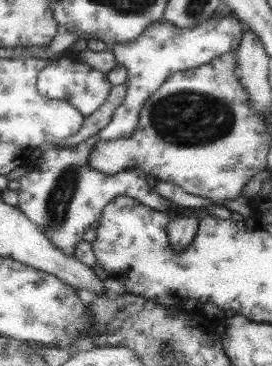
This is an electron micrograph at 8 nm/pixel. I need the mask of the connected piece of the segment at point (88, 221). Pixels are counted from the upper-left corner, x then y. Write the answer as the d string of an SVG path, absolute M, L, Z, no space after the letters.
M218 18L218 20L206 20L196 28L176 28L166 22L156 22L148 26L142 36L132 40L130 44L116 44L112 48L116 64L120 64L126 70L126 94L120 106L112 112L110 124L106 124L102 130L98 130L90 140L84 140L76 146L68 148L50 148L42 152L34 160L34 172L28 170L22 178L18 178L18 210L34 222L38 228L42 228L42 234L62 252L62 256L72 258L76 246L82 242L82 234L88 228L94 228L98 218L102 216L102 208L110 204L110 200L118 196L128 196L136 200L142 206L154 208L158 212L172 212L172 202L164 200L148 182L146 174L140 170L124 170L114 176L106 176L92 166L88 166L90 148L94 148L96 142L104 140L118 140L126 138L134 132L140 116L142 102L156 92L156 88L174 72L184 72L192 68L200 68L208 64L210 60L236 52L240 46L244 34L244 26L240 20L234 18Z

